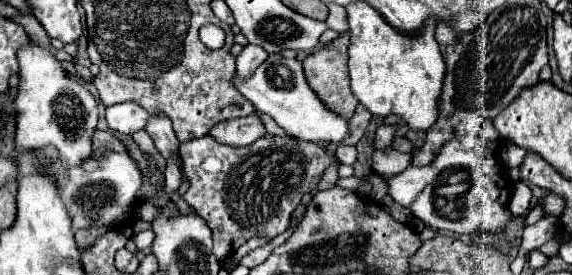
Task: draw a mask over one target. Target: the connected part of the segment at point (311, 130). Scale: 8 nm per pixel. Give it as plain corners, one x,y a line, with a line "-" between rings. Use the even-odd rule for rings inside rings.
270,53
252,77
234,77
234,85
256,107
256,111
268,113
292,137
314,143
340,143
348,133
348,121
328,111
316,93
306,85
302,63
298,59
286,59
280,53

